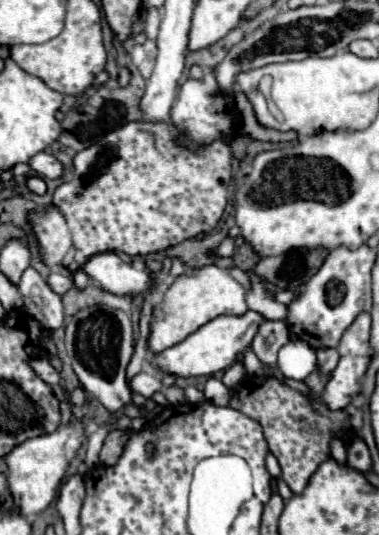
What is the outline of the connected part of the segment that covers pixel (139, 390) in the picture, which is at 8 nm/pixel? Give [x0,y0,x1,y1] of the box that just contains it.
[130,372,162,398]

